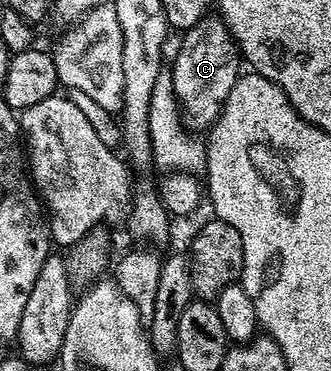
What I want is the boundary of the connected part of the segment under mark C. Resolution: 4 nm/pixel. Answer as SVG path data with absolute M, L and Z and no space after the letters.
M220 16L204 17L195 27L184 30L181 46L177 49L177 58L173 61L173 96L177 98L182 118L190 126L216 125L225 100L231 95L237 78L243 72L241 50L237 48L229 29Z

